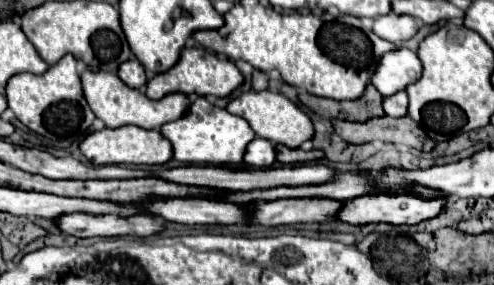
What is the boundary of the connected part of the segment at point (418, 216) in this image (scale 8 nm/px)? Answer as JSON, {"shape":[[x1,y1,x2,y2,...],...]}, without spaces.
{"shape":[[359,196,349,200,339,212,347,224,419,224,437,216,447,206,447,196,439,200,419,200,417,196]]}

